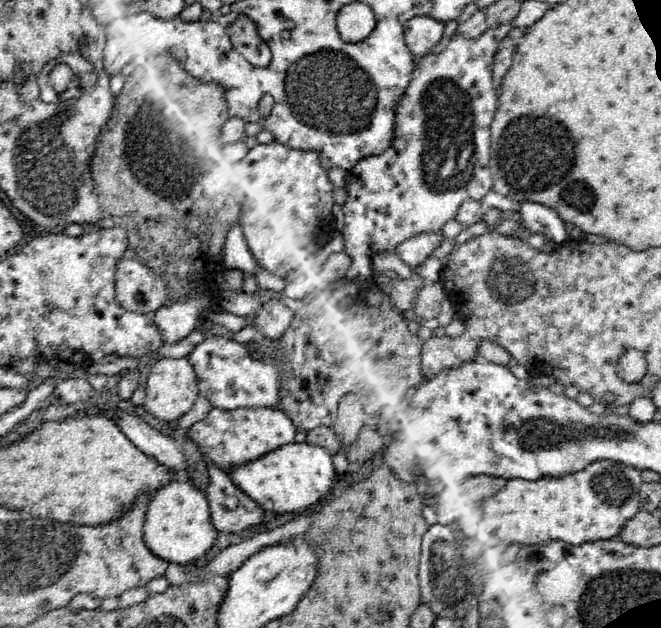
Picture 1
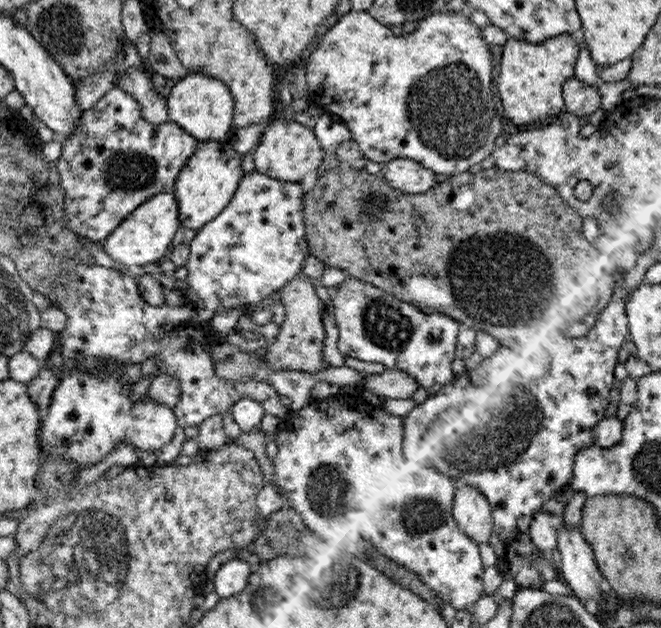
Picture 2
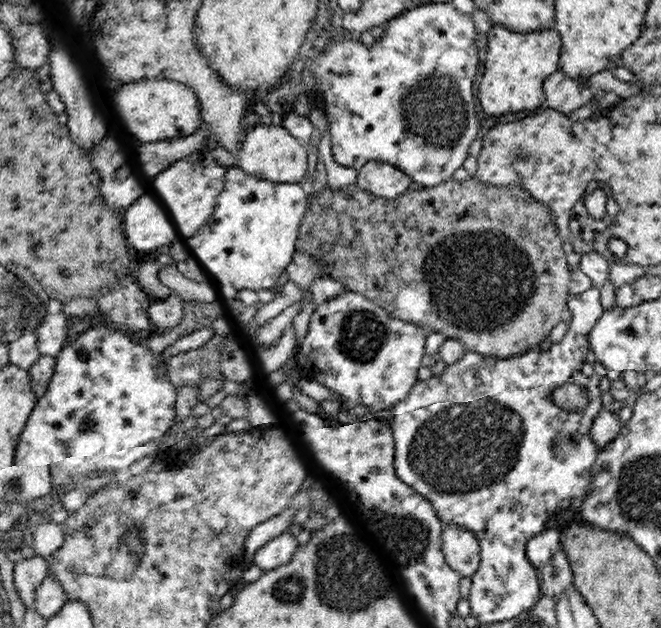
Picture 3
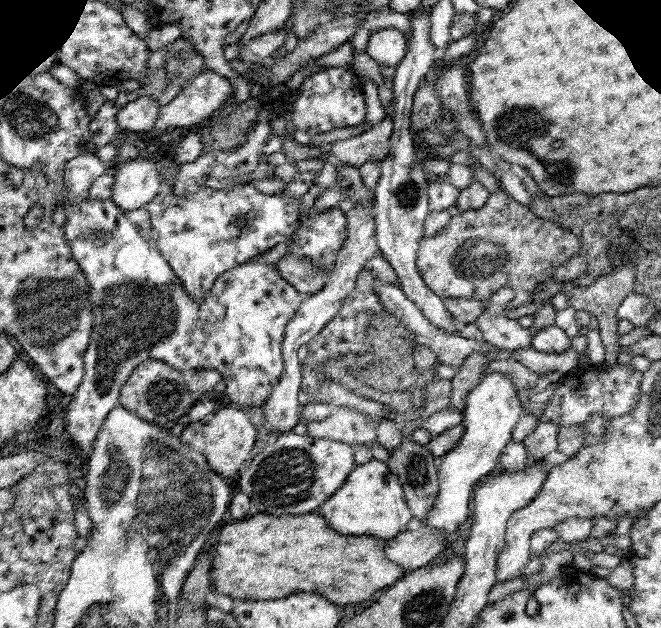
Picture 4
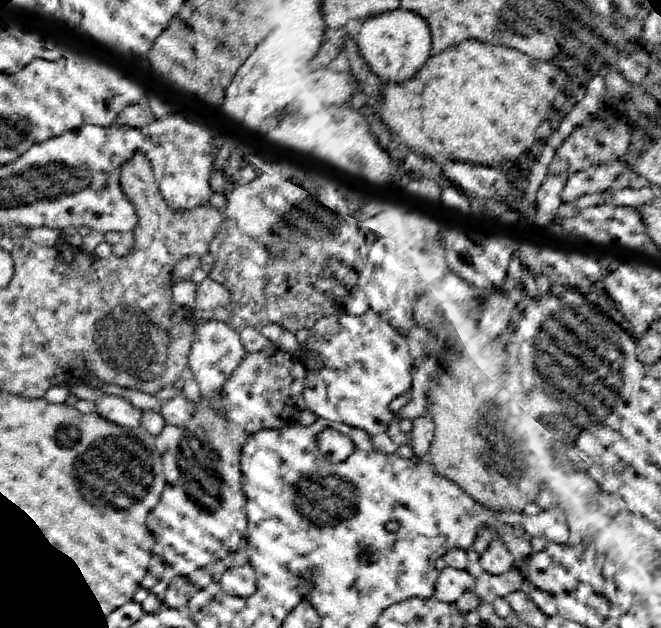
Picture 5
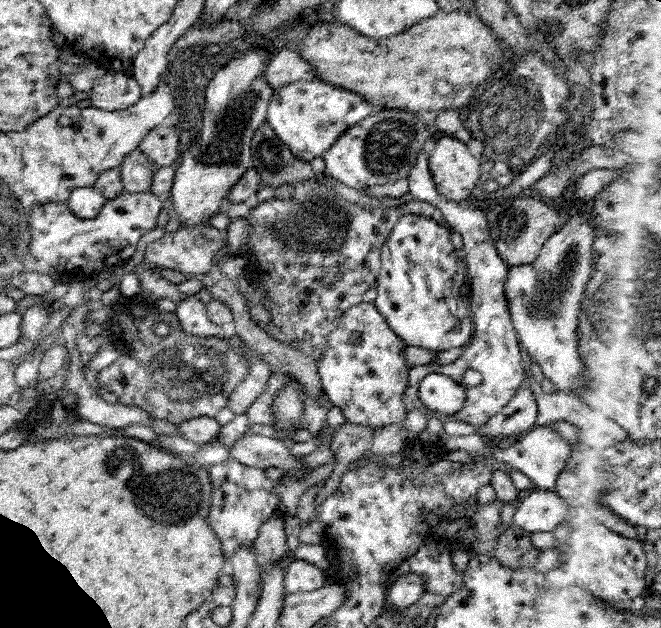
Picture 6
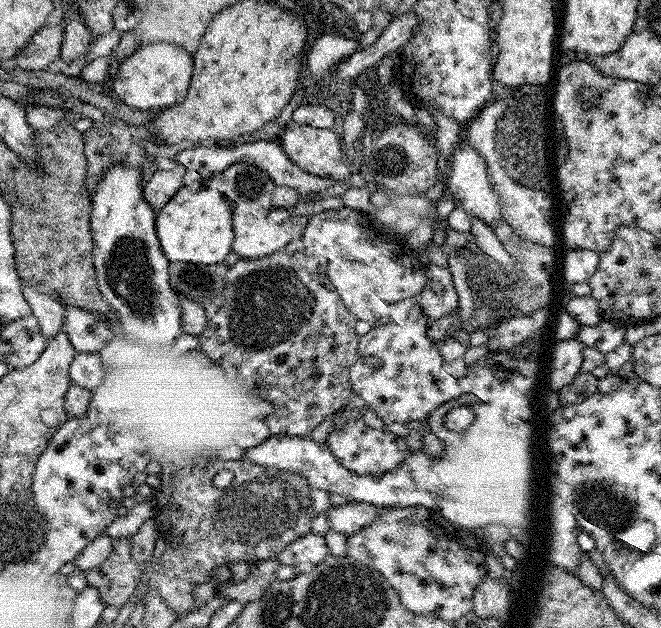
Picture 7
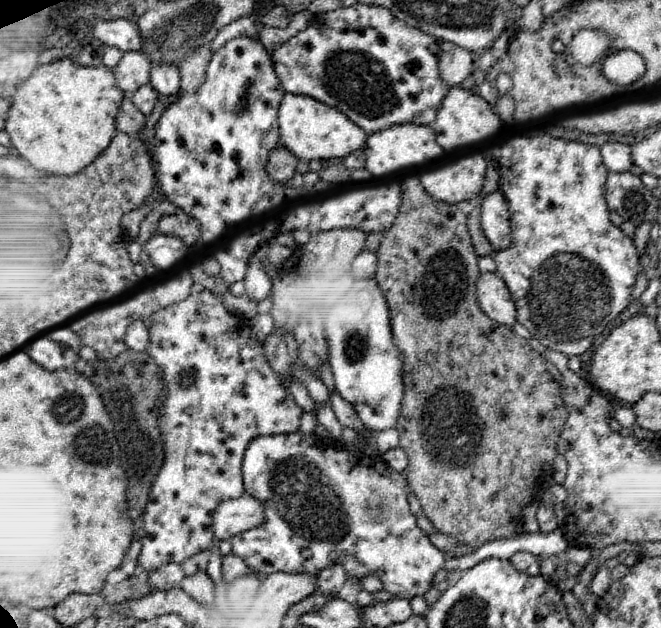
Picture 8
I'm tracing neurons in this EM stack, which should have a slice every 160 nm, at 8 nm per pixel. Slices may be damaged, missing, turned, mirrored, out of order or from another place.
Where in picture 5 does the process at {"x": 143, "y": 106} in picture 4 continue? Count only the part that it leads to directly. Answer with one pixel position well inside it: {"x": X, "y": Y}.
{"x": 451, "y": 583}

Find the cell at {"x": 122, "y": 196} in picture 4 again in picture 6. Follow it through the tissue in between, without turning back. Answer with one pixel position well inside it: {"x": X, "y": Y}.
{"x": 540, "y": 454}

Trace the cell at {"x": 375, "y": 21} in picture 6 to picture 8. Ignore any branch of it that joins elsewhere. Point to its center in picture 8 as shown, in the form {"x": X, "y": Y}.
{"x": 466, "y": 128}

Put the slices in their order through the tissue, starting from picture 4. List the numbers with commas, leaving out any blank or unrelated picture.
4, 6, 7, 5, 1, 3, 2, 8

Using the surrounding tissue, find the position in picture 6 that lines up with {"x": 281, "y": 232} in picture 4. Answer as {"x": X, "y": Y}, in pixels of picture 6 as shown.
{"x": 403, "y": 390}

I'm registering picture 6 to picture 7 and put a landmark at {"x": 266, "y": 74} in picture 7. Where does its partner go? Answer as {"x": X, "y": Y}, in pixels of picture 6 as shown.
{"x": 468, "y": 78}

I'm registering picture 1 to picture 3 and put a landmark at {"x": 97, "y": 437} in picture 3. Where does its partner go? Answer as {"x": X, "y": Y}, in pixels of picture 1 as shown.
{"x": 511, "y": 408}

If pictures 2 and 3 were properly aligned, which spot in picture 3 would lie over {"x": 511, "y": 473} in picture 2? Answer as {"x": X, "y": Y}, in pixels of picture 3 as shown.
{"x": 500, "y": 490}

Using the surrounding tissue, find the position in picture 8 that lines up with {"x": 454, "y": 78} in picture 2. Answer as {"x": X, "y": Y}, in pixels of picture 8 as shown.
{"x": 599, "y": 285}

